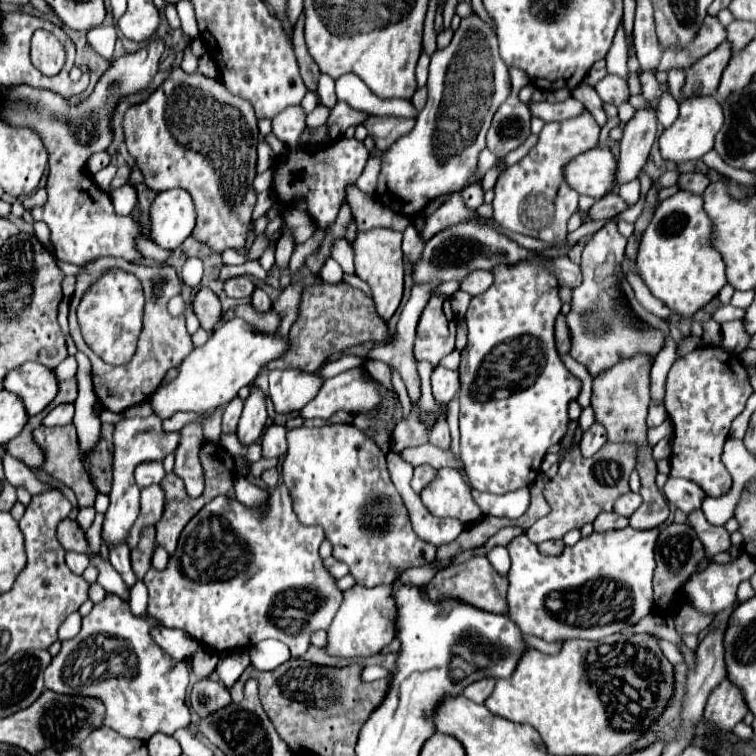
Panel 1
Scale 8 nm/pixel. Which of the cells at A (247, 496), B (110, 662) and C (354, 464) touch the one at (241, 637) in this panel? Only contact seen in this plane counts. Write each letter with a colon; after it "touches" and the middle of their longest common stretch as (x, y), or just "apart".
A: touches (254, 506)
B: touches (156, 617)
C: touches (295, 513)

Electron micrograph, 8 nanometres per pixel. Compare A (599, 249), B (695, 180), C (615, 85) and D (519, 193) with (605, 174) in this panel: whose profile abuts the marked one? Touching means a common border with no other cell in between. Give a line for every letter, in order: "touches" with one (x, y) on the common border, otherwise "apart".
A: apart
B: apart
C: apart
D: touches (568, 164)

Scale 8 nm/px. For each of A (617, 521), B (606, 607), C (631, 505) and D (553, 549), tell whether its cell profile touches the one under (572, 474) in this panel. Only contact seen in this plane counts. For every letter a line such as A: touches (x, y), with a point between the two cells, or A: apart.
A: touches (600, 512)
B: touches (530, 540)
C: touches (619, 497)
D: touches (549, 539)

